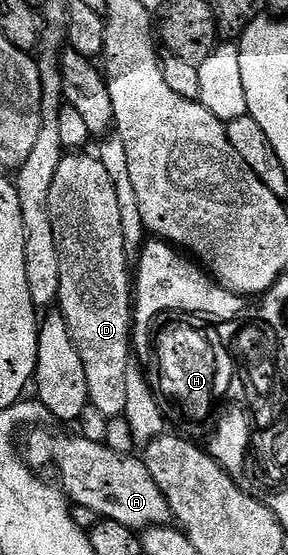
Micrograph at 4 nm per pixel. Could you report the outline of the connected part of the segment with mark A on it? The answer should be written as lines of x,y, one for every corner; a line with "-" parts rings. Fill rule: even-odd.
32,427
24,440
22,437
21,455
32,470
43,470
39,468
52,464
59,475
63,494
72,505
93,510
102,519
121,522
121,526
136,530
161,528
172,523
169,502
138,455
115,453
105,443
86,440
83,436
54,436
39,427

